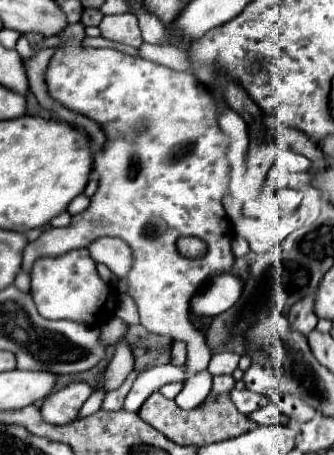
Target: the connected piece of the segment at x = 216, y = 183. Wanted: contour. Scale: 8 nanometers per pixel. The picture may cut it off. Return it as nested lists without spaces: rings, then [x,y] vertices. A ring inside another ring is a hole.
[[[74,24],[68,26],[62,34],[64,44],[56,48],[54,58],[48,66],[48,90],[54,100],[64,104],[66,108],[84,114],[96,120],[104,134],[106,146],[94,156],[94,170],[98,172],[98,192],[92,196],[90,208],[72,218],[72,224],[66,228],[50,228],[38,240],[30,242],[24,250],[22,270],[32,270],[32,264],[38,258],[46,256],[62,256],[74,248],[84,248],[88,242],[100,236],[116,236],[122,238],[134,250],[134,266],[128,274],[128,294],[136,300],[140,310],[140,324],[154,334],[170,336],[172,340],[184,340],[188,344],[188,362],[184,368],[160,365],[142,370],[124,400],[124,408],[128,412],[138,412],[142,402],[156,392],[160,386],[168,382],[186,382],[200,370],[208,368],[210,350],[200,330],[196,330],[190,322],[190,298],[200,290],[200,286],[208,280],[208,276],[216,272],[230,270],[234,264],[232,254],[232,224],[224,212],[222,198],[228,190],[228,176],[214,176],[216,164],[220,166],[228,148],[226,136],[220,132],[216,122],[216,102],[212,100],[210,90],[198,82],[192,74],[176,72],[166,66],[154,64],[150,60],[128,56],[114,48],[82,48],[84,26]],[[182,236],[198,236],[208,244],[208,254],[204,258],[192,260],[180,256],[176,248],[176,240]]]

